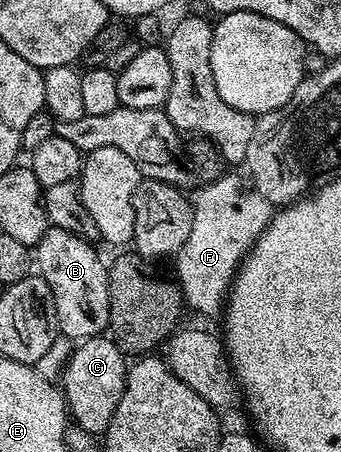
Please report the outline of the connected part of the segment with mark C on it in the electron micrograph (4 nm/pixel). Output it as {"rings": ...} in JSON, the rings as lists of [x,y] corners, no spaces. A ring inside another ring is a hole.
{"rings":[[[111,336],[87,337],[71,350],[62,372],[62,392],[75,428],[93,435],[103,435],[118,411],[126,387],[129,362]]]}

